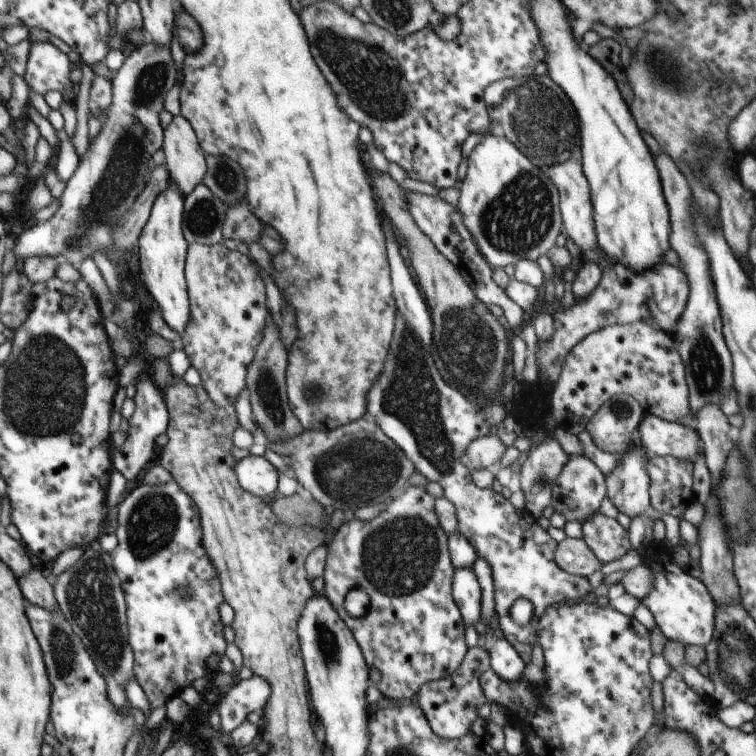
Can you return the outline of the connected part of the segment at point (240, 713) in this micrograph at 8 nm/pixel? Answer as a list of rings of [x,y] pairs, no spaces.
[[[253,675],[250,679],[233,682],[232,688],[218,704],[217,711],[221,716],[221,731],[218,731],[218,736],[228,737],[237,726],[246,721],[250,712],[262,710],[270,695],[270,685],[262,677]]]

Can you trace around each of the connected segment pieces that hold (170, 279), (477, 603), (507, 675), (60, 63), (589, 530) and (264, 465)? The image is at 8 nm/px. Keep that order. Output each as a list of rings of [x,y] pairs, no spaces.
[[[169,181],[169,187],[156,197],[148,222],[143,226],[139,236],[139,274],[142,284],[157,302],[157,308],[161,311],[166,324],[180,335],[192,318],[188,280],[185,276],[190,244],[182,233],[184,206],[186,206],[185,194],[174,181]]]
[[[455,569],[453,599],[460,609],[465,626],[474,626],[481,620],[481,586],[474,571]]]
[[[504,638],[494,640],[489,651],[491,669],[508,683],[516,683],[523,677],[525,662]]]
[[[52,41],[30,42],[27,69],[23,76],[32,90],[45,95],[48,90],[58,90],[66,98],[72,90],[70,60],[52,46]]]
[[[600,512],[588,517],[582,528],[582,538],[601,563],[622,558],[631,549],[628,531]]]
[[[269,456],[244,457],[237,461],[235,471],[244,490],[265,500],[278,495],[278,471]]]

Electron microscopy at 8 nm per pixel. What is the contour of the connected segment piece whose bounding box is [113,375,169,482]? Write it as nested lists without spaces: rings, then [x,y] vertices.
[[[142,375],[137,383],[137,394],[134,398],[135,410],[129,418],[129,431],[126,434],[124,444],[119,448],[119,453],[114,455],[114,468],[126,478],[128,482],[134,482],[141,472],[145,472],[152,465],[156,452],[159,450],[156,438],[163,432],[167,432],[169,412],[167,411],[163,393],[148,375]]]

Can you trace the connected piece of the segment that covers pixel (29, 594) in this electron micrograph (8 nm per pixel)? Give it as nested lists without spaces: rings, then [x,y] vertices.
[[[34,569],[29,573],[18,575],[18,582],[26,599],[30,599],[30,604],[54,612],[58,608],[57,600],[46,574],[47,572]]]

